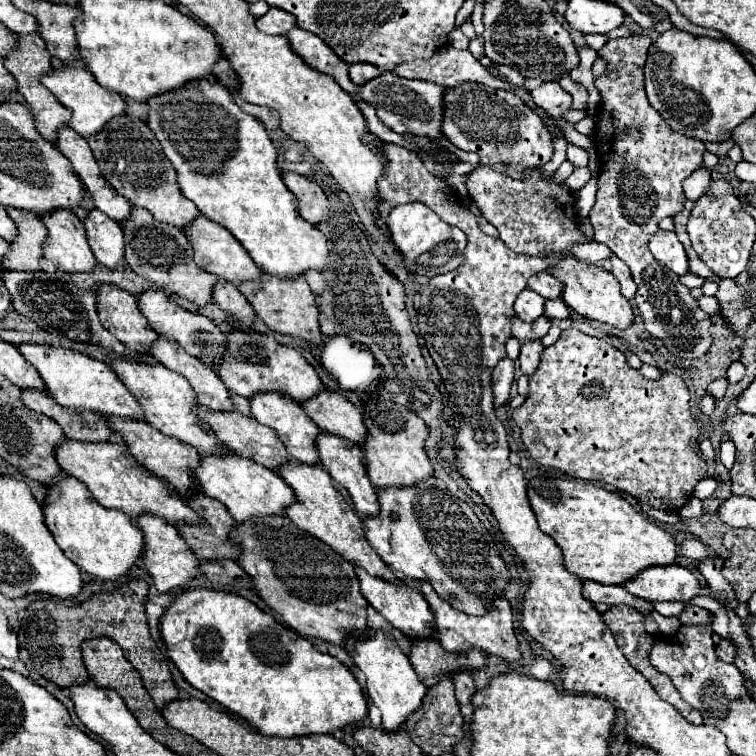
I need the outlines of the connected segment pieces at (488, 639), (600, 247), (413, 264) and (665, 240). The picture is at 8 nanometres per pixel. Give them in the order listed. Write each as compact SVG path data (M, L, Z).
M421 583L421 591L435 615L433 621L433 635L437 637L437 641L447 649L447 651L467 651L471 647L481 649L485 653L497 655L501 659L507 661L519 661L521 659L521 651L515 639L515 631L513 631L513 613L511 613L511 605L505 597L495 599L495 603L491 603L491 607L487 607L487 615L483 617L473 617L467 615L459 609L455 609L451 603L447 603L433 587L431 583Z
M589 241L589 243L579 243L571 249L571 253L575 255L575 259L591 263L591 265L605 265L609 261L609 247L597 241Z
M407 203L397 205L385 219L385 225L389 229L389 235L403 255L403 265L409 273L435 277L439 273L447 273L457 269L463 263L463 251L467 245L467 235L451 227L449 223L443 223L429 207L423 203Z
M657 231L649 241L649 251L657 261L661 261L677 275L687 273L687 255L673 231Z

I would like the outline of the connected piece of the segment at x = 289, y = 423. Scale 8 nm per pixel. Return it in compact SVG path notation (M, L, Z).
M269 391L269 393L259 393L259 395L249 397L249 407L251 407L251 415L259 423L275 429L275 433L279 435L279 439L283 441L285 449L289 451L293 459L297 459L299 463L307 463L307 465L315 465L319 461L317 445L315 445L319 427L311 421L311 417L305 415L299 403L295 403L293 399L287 399L287 395L275 395L275 391Z

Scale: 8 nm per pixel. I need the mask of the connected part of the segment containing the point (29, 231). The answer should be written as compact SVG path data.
M15 207L5 209L7 215L15 221L19 233L17 239L9 243L9 251L3 255L1 265L13 271L39 271L39 259L43 255L41 245L47 235L45 225L39 221L37 215L31 215L31 211Z

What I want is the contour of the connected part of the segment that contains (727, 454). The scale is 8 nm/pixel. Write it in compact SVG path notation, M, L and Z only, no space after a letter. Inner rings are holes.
M723 441L721 443L721 463L725 467L733 467L735 461L735 445L731 441Z

